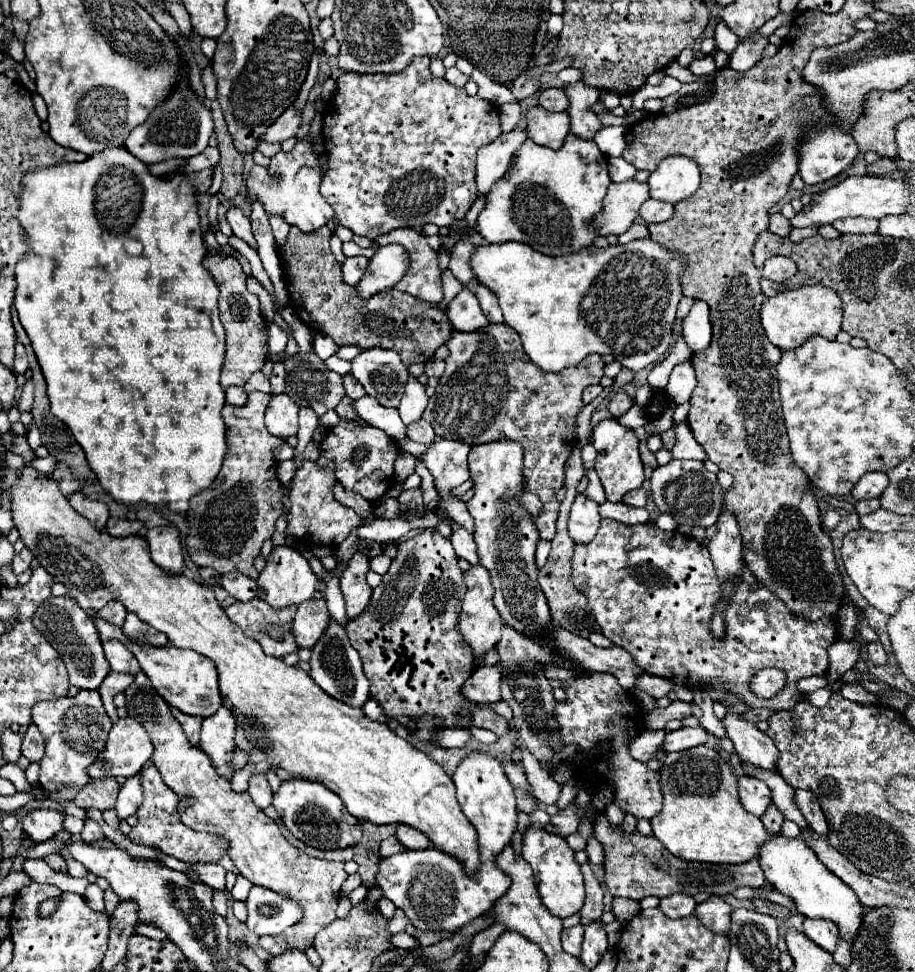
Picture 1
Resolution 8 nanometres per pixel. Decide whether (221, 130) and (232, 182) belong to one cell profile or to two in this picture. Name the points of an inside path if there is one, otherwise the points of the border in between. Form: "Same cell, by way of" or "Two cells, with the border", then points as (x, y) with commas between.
Same cell, by way of (231, 181)

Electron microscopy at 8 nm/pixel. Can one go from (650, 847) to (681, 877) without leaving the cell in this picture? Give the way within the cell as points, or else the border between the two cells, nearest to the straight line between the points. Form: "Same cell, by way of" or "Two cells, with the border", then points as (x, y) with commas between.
Same cell, by way of (677, 874)

